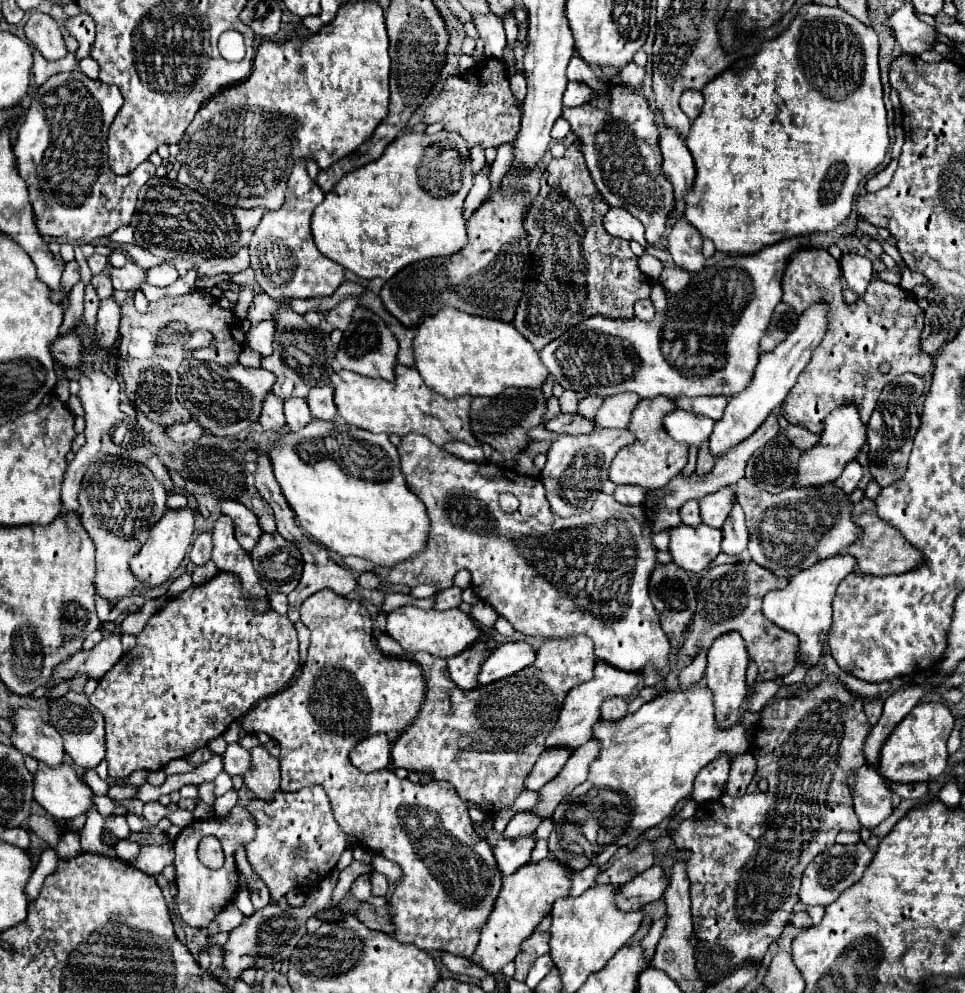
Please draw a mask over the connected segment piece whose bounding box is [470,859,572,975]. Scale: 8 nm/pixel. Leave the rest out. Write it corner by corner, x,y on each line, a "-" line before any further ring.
544,859
540,863
528,863
528,867
520,867
516,875
508,875
508,879
502,879
502,889
496,897
494,909
488,915
480,943
476,951
472,953
470,961
478,967
482,967
488,975
496,975
502,971
502,967
510,961
514,961
516,951
528,935
536,929
536,923
544,919
544,915
550,915
552,903
558,897
566,897
572,883
572,871
568,871
564,865
560,865
554,859

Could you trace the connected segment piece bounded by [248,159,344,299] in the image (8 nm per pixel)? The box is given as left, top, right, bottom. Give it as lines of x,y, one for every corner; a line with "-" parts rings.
298,159
294,163
292,175
286,181
286,203
278,211
268,211
254,229
250,249
250,261
258,285
272,299
312,299
312,297
330,297
344,281
344,269
324,257
310,233
310,215
316,205
322,203
324,193
306,173
306,161

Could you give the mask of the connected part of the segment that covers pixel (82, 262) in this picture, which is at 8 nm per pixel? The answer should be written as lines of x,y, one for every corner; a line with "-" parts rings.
80,246
74,247
75,260
78,262
80,267
80,279
82,279
82,283
84,285
88,285
90,283
90,279
92,279
92,273
90,273
90,267
88,266
87,259
85,258
82,249

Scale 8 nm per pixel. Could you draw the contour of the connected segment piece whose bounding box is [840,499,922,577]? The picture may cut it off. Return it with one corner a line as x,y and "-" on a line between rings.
862,499
860,503
854,505
854,509
852,509
852,521
862,529
862,535
852,545
848,545
846,549
842,549
840,553
842,555
852,555
856,559
856,563
858,563
856,569
860,573
884,577
884,575
898,575
898,573
910,571
916,565
920,565
922,555
908,541
904,541
900,537
900,531
896,531
892,525
876,519
874,503
870,499

